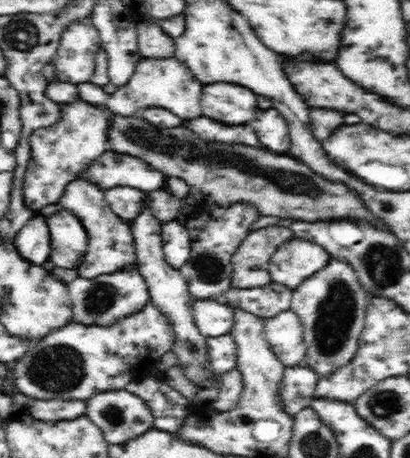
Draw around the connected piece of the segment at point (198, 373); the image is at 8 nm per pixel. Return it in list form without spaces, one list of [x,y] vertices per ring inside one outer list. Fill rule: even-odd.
[[[148,194],[143,197],[142,214],[137,215],[130,223],[134,237],[134,249],[137,254],[138,270],[148,287],[149,297],[152,303],[167,316],[168,322],[175,327],[176,340],[173,341],[171,352],[176,356],[175,368],[181,369],[185,376],[195,387],[199,389],[211,388],[219,382],[221,373],[213,371],[209,359],[208,337],[203,336],[194,324],[193,305],[195,300],[189,293],[185,278],[178,269],[166,262],[163,253],[163,240],[161,238],[162,224],[152,216],[152,209]]]

